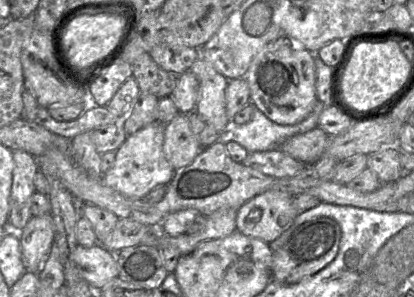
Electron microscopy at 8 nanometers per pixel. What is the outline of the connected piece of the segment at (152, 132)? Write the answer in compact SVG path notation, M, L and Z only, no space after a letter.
M155 121L129 135L116 150L114 165L104 173L104 183L129 198L144 198L159 185L168 185L175 173L163 153L165 125Z

